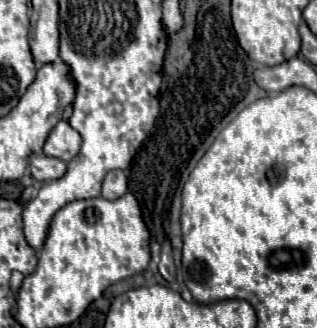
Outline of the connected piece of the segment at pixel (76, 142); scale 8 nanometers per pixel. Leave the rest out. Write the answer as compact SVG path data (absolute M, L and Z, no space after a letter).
M60 120L52 128L52 132L44 144L44 154L70 162L70 158L74 158L74 154L78 154L80 144L82 144L80 134L70 126L68 120Z

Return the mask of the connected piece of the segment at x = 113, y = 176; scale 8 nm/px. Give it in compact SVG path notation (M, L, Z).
M112 170L110 174L106 174L104 184L102 184L102 196L116 200L120 196L124 196L128 192L128 178L122 170Z

